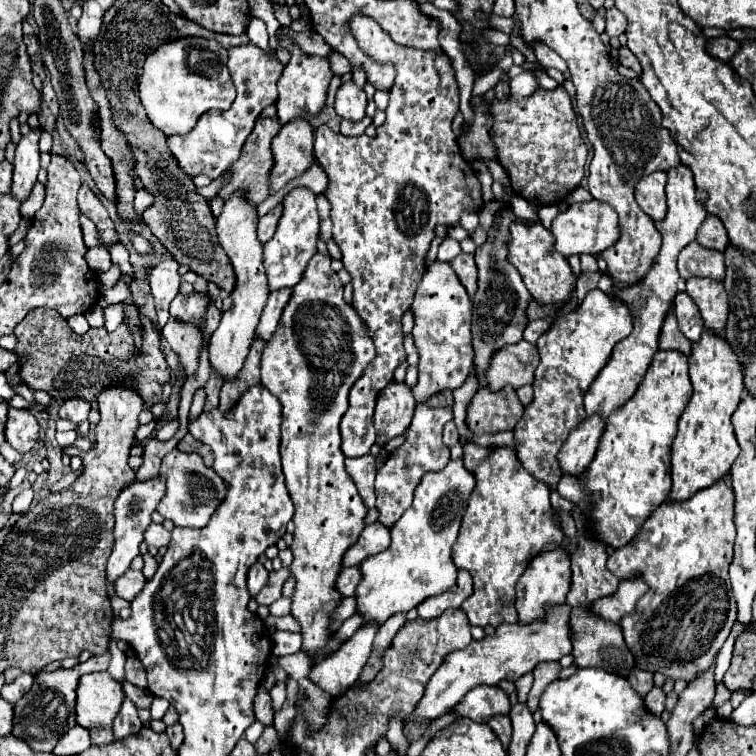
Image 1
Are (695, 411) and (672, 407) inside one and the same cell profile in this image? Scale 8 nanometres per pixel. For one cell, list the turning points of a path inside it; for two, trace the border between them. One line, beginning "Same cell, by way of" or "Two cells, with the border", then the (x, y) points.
Two cells, with the border (672, 488), (672, 442), (677, 434), (678, 420), (693, 394), (688, 357)

